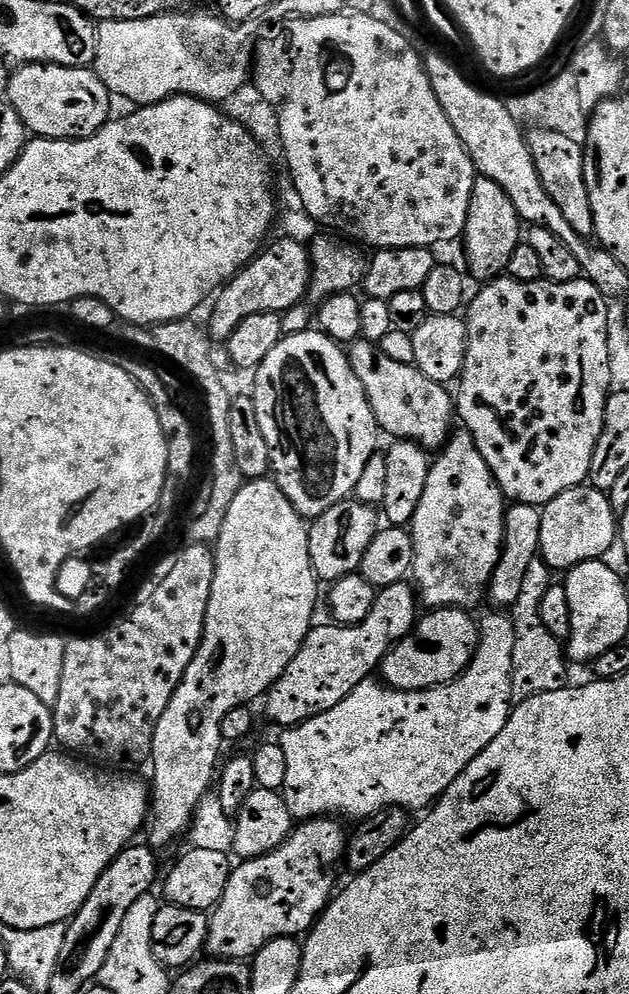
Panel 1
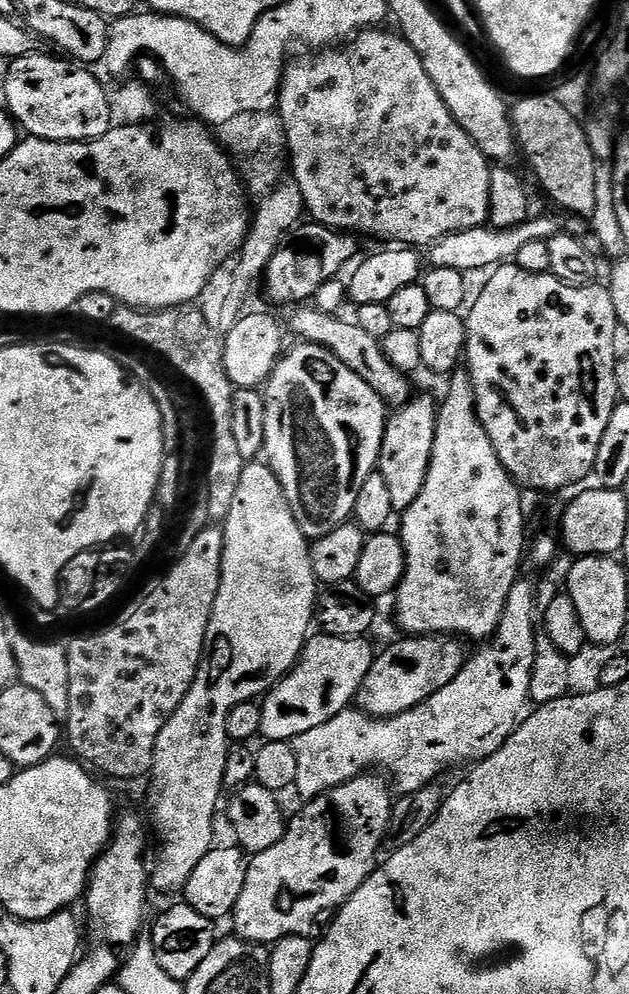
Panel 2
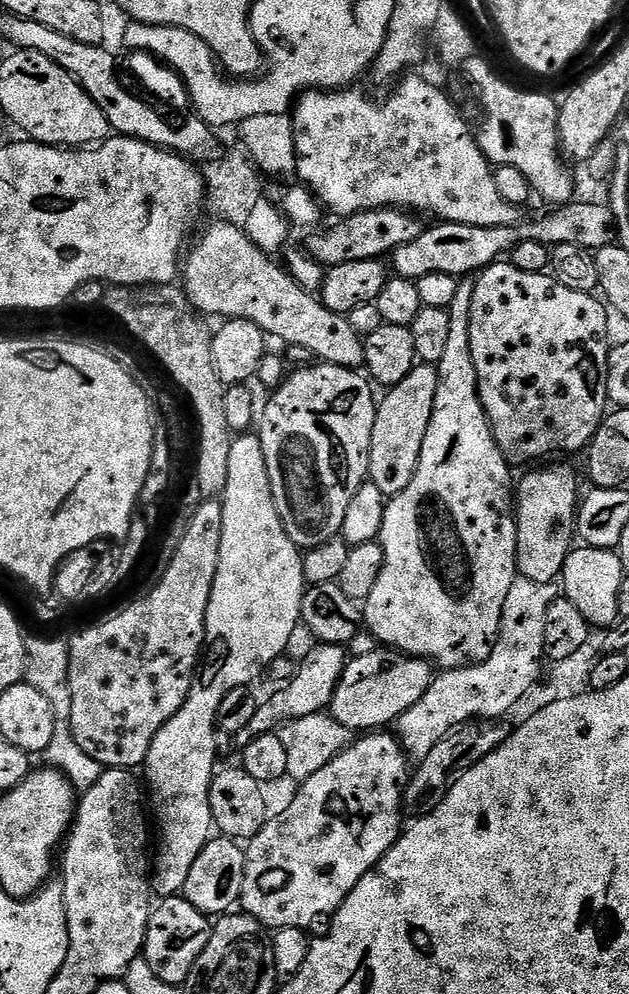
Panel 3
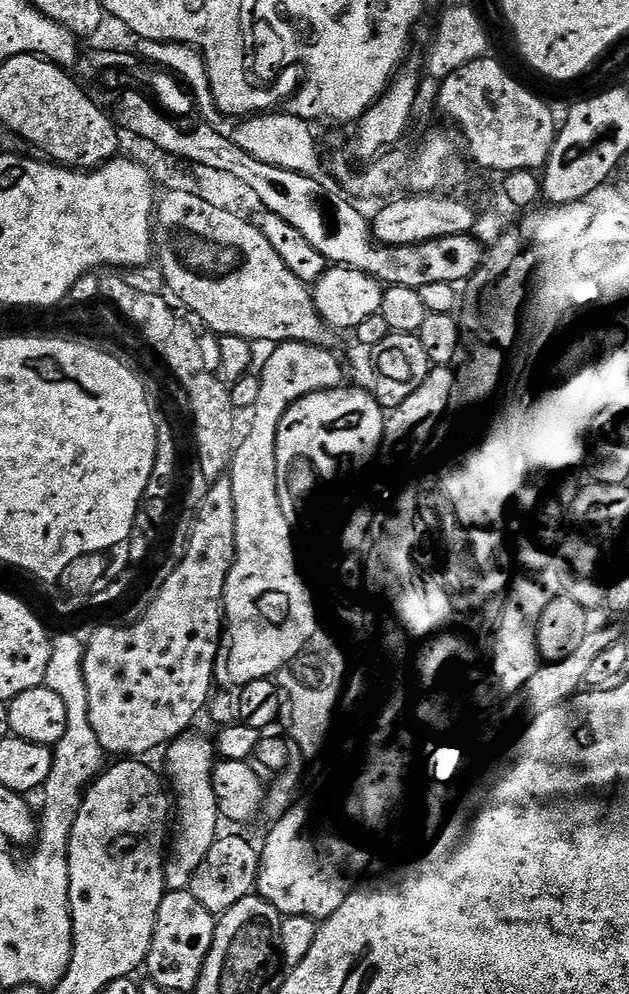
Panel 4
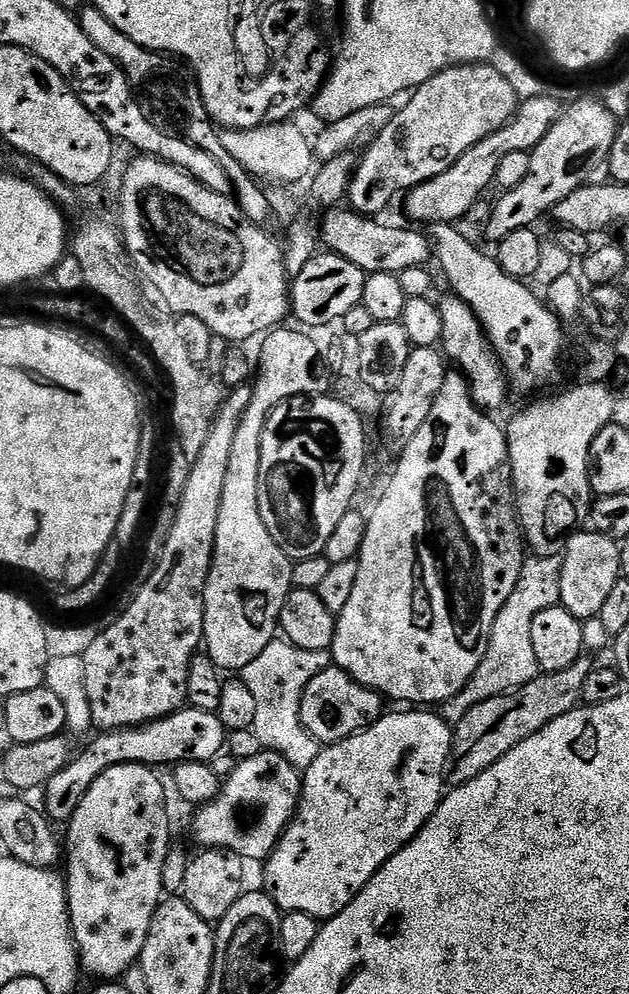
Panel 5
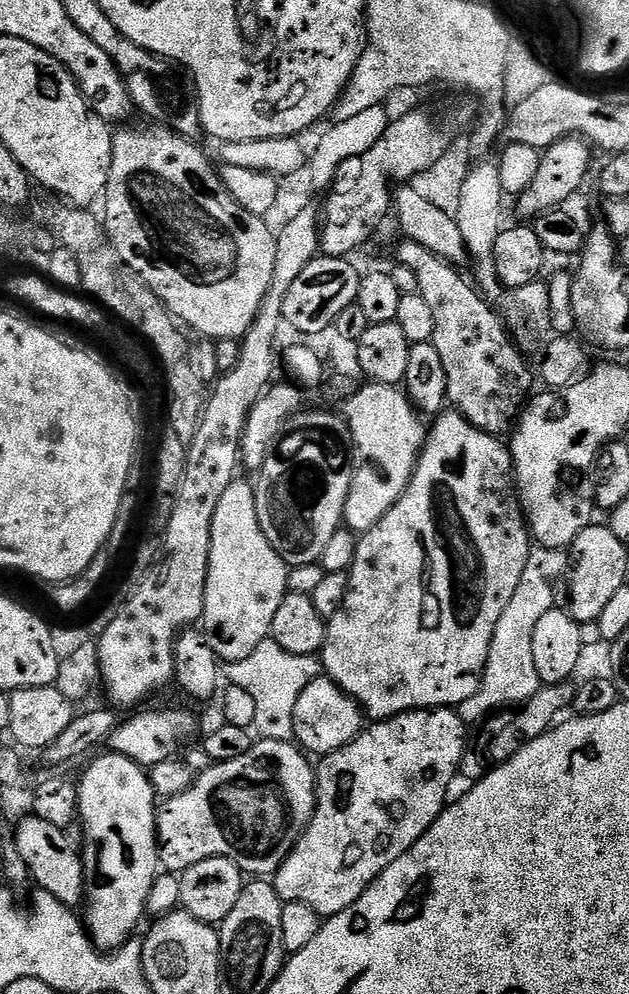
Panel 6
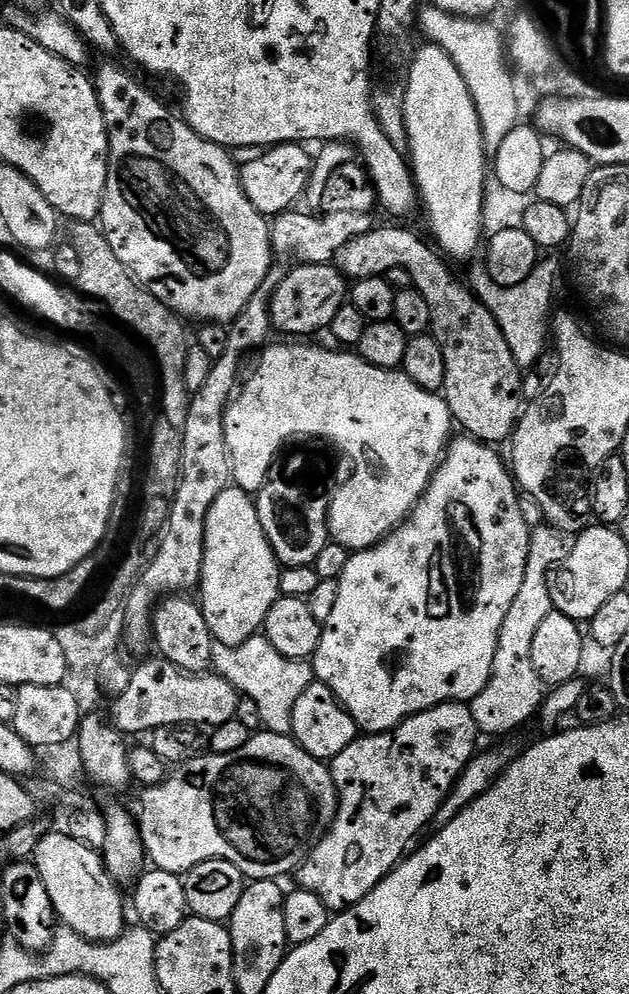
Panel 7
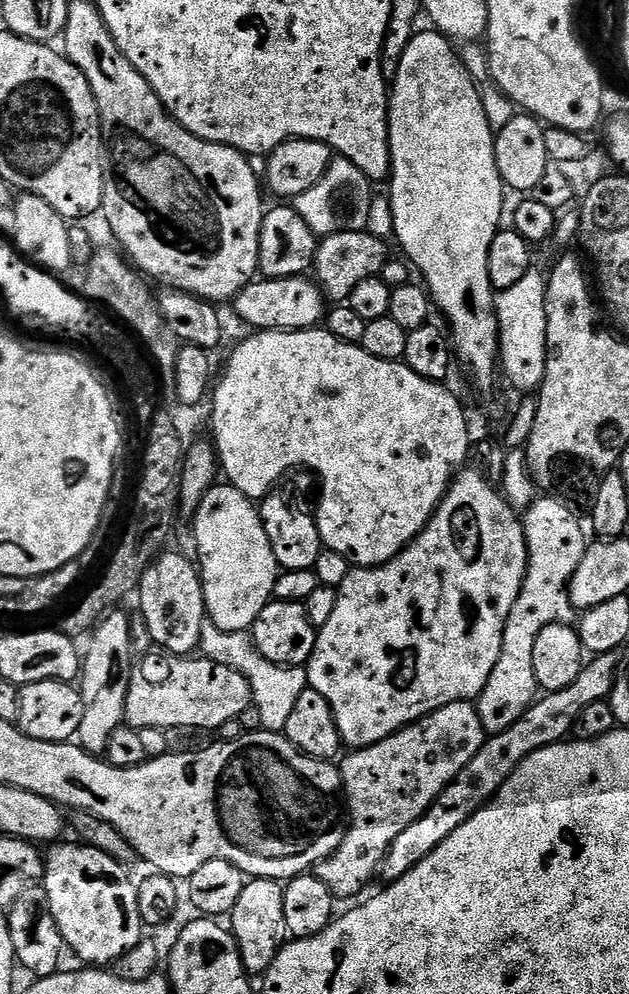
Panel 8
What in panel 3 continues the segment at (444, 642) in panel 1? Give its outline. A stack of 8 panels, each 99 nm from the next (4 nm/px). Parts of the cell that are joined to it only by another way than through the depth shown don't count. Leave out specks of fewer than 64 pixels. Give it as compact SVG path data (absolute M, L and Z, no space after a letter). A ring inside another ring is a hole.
M387 646L377 647L377 652L364 652L347 661L344 673L332 695L330 715L342 726L353 730L384 730L395 725L422 694L431 686L434 668L429 661L418 656L408 656Z

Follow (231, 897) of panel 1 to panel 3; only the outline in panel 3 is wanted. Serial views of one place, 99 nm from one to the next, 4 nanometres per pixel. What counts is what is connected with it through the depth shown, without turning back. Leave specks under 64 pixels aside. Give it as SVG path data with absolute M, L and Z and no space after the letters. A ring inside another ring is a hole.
M376 730L371 734L357 739L348 745L344 751L339 752L333 760L326 766L322 766L322 770L318 770L318 774L314 774L310 779L303 781L299 785L300 788L296 792L296 797L281 810L280 813L273 815L271 819L265 823L263 830L257 836L247 841L246 851L244 854L244 881L242 882L242 890L240 891L239 907L242 909L243 915L252 916L263 924L265 929L279 930L281 928L303 928L311 929L311 924L315 922L319 916L325 918L331 917L339 908L340 903L350 894L350 890L354 890L354 886L358 886L358 882L363 878L371 868L376 867L376 863L394 847L396 841L402 835L402 823L400 824L400 816L402 817L402 793L407 789L410 779L410 760L403 748L400 747L400 741L395 735L389 734L384 730Z

